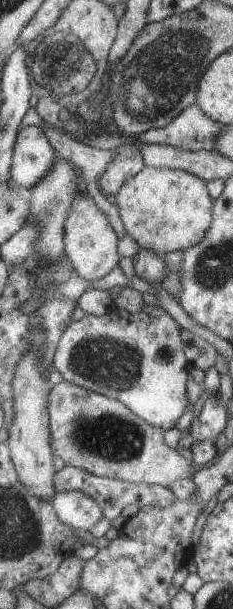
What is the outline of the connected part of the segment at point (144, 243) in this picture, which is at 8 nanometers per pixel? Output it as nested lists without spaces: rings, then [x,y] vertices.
[[[145,166],[141,172],[129,177],[120,186],[113,198],[117,203],[119,214],[130,237],[137,241],[141,249],[154,250],[163,256],[169,251],[180,251],[196,245],[210,229],[213,217],[213,200],[207,190],[207,181],[181,169],[155,168]]]

